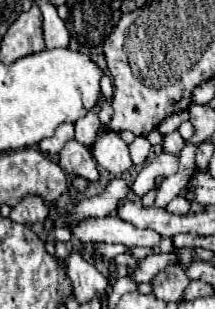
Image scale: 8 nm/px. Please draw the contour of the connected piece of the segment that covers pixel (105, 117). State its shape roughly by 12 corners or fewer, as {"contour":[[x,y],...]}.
{"contour":[[102,93],[98,101],[102,110],[98,112],[102,130],[110,132],[108,122],[112,118],[112,106]]}

